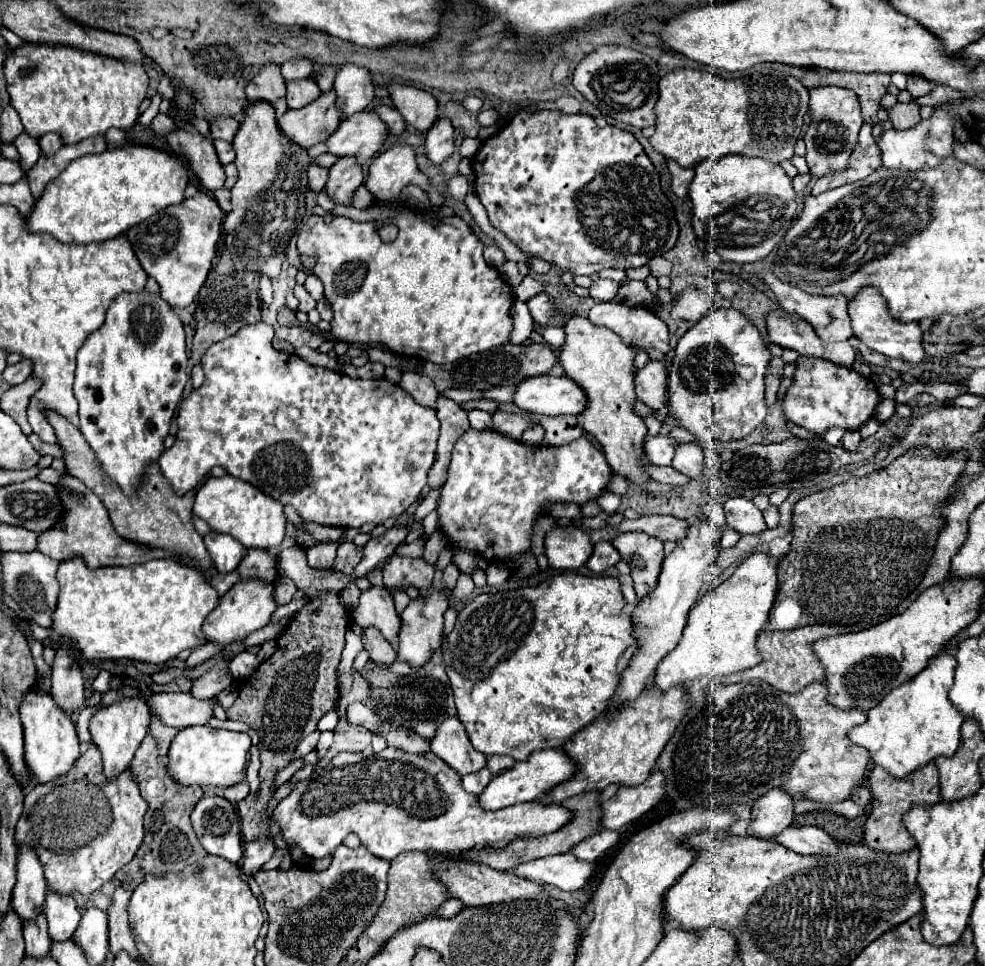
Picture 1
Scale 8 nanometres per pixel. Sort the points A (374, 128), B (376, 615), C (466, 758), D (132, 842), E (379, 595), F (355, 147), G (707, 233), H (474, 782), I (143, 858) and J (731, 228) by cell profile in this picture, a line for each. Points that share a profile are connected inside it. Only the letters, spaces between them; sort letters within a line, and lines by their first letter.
A F
B E
C
D
G J
H
I

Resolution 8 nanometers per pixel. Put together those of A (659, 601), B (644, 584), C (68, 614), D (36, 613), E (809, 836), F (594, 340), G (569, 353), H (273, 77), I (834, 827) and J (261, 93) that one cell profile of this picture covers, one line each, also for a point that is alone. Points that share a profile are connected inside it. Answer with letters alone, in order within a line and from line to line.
A
B
C
D
E
F G
H J
I

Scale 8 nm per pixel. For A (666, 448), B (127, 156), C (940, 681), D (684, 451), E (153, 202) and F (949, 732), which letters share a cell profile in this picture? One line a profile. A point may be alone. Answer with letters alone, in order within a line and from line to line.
A
B E
C F
D

